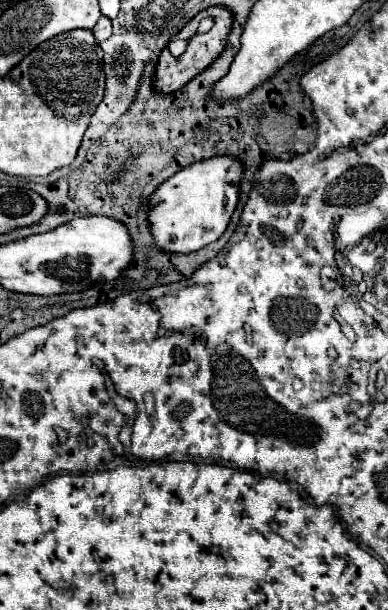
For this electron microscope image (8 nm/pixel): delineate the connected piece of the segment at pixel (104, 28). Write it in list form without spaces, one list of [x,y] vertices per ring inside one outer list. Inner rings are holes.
[[[100,16],[100,20],[98,20],[98,22],[96,22],[96,26],[92,28],[92,32],[94,32],[94,36],[96,36],[96,42],[110,38],[110,24],[112,24],[112,20],[110,20],[110,18]]]

